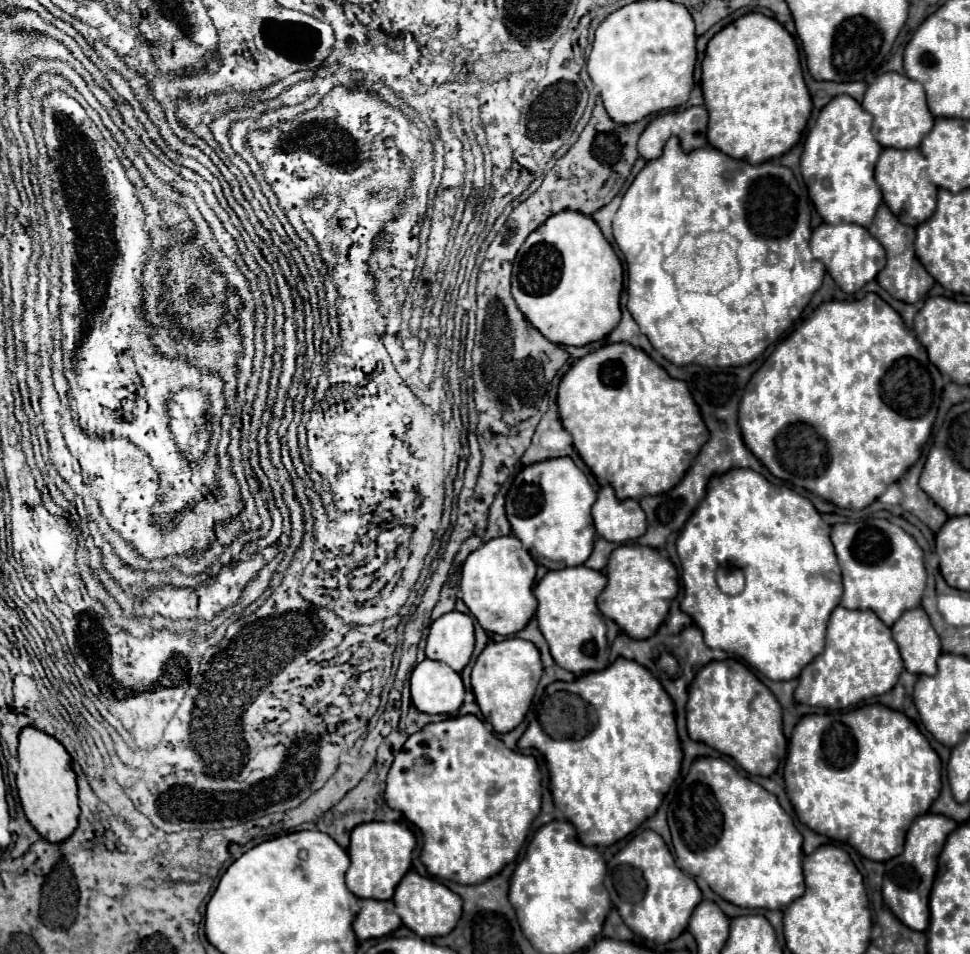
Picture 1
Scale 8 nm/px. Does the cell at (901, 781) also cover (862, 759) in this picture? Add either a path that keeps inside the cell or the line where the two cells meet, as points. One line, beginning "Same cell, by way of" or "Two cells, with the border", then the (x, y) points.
Same cell, by way of (894, 764)

